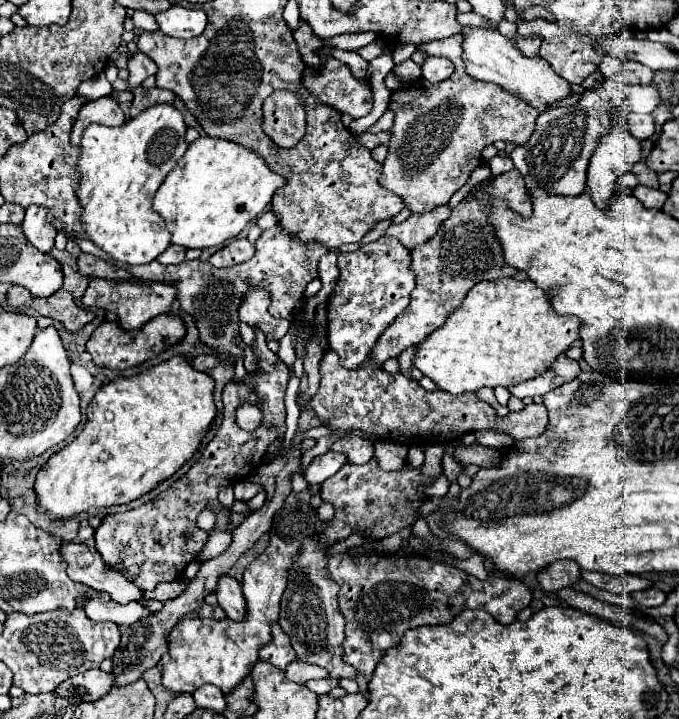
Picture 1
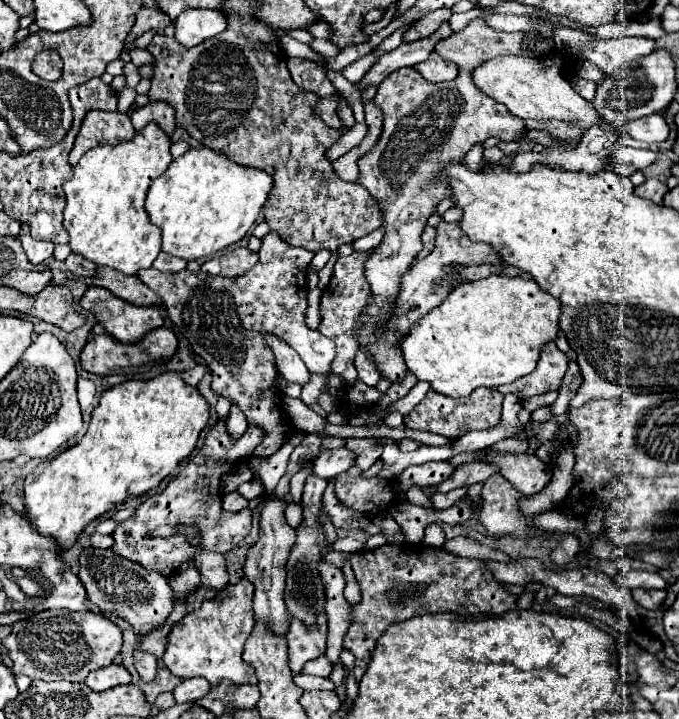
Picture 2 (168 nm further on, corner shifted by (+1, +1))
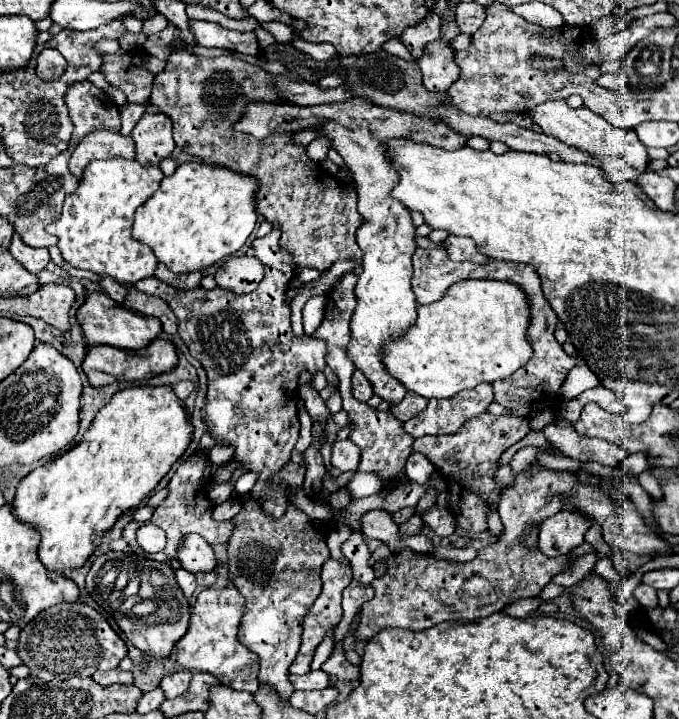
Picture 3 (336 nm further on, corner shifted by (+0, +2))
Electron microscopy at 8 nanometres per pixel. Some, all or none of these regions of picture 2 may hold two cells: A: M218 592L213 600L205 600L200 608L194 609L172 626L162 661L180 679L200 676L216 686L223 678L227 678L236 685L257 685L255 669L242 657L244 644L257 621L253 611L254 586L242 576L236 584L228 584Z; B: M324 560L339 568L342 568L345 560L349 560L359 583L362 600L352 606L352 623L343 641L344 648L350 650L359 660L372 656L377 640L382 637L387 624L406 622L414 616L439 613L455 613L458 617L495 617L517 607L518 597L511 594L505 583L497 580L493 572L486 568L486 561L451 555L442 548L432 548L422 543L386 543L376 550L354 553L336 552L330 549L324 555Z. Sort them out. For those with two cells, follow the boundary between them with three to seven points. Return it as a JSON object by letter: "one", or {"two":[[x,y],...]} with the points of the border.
{"A":"one","B":"one"}

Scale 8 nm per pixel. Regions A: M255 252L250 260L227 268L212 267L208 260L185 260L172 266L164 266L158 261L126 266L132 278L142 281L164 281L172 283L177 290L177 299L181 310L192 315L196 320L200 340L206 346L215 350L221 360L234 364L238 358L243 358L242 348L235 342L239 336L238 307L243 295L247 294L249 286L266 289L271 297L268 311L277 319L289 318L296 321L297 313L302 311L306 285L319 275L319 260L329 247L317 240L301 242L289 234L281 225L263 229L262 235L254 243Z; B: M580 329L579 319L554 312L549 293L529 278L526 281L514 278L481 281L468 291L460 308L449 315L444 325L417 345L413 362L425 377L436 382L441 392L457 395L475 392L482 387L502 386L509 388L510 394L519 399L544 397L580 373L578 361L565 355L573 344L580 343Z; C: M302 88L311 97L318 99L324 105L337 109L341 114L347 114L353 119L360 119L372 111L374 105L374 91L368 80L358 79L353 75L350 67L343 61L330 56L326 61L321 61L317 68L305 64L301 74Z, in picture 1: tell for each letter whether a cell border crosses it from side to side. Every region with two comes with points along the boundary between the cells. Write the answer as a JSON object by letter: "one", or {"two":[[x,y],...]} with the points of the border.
{"A":"one","B":{"two":[[564,354],[560,354],[543,372],[513,384],[509,388]]},"C":"one"}

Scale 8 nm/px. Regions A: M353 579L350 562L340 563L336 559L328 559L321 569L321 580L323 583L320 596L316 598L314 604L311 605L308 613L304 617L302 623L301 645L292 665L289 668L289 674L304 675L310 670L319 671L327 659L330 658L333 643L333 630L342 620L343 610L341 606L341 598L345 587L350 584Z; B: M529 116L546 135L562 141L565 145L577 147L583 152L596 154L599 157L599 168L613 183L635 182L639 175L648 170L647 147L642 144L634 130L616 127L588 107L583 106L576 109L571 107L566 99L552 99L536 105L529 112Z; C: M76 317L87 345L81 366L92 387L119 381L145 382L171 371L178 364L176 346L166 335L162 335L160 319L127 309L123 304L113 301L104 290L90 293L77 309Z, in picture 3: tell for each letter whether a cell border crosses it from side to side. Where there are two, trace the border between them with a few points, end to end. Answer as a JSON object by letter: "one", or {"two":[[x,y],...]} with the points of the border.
{"A":{"two":[[331,631],[317,645],[310,663],[311,669]]},"B":"one","C":{"two":[[161,335],[137,350],[125,350],[109,344],[97,344],[87,348]]}}

